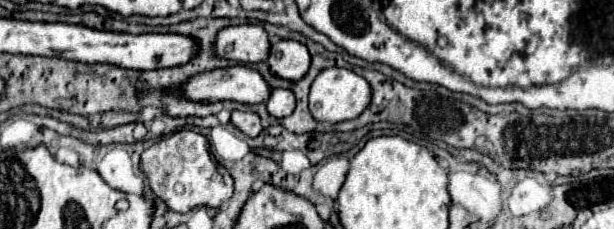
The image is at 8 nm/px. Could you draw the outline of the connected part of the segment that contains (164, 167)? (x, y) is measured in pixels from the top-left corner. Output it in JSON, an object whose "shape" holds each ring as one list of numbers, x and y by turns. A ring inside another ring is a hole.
{"shape":[[181,129,161,137,157,143,143,151,139,167,149,179,149,187,153,189,155,197,159,197,171,211,187,213,189,209,199,205,217,209,221,201,227,201,233,195,233,181,213,161,207,137,191,129],[177,183,183,185,183,193,175,193]]}

